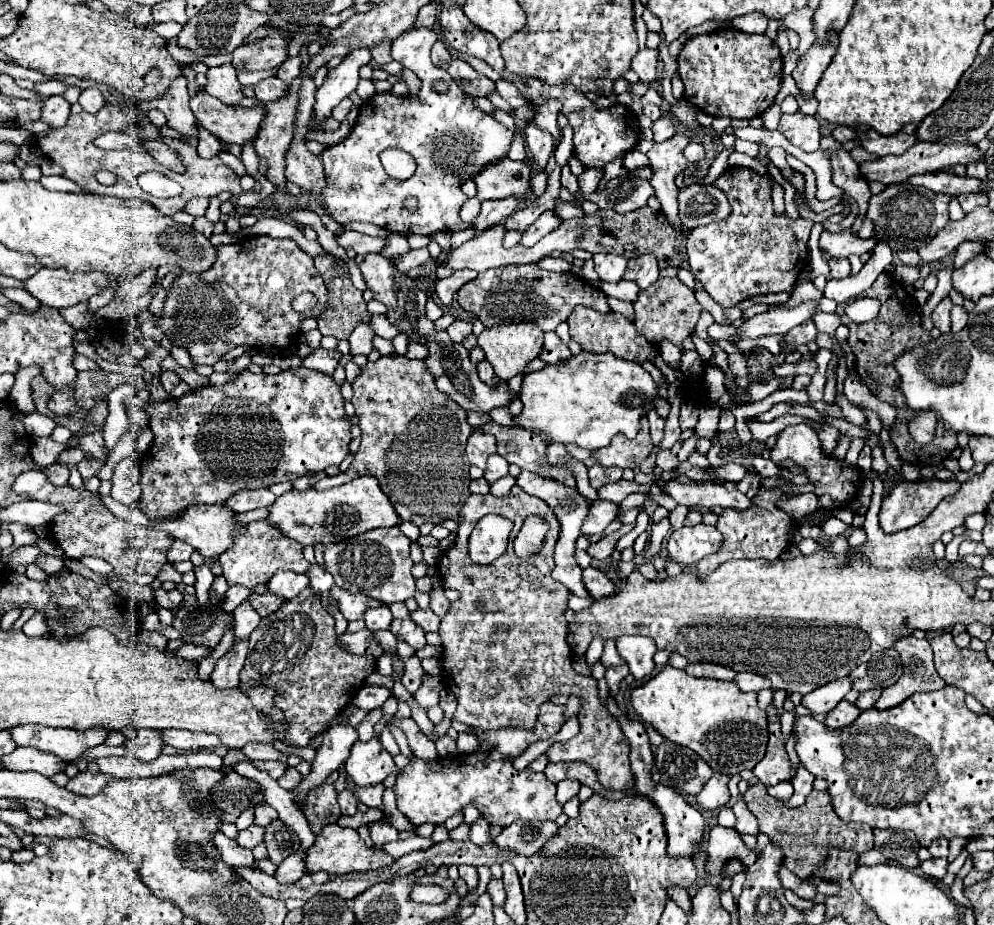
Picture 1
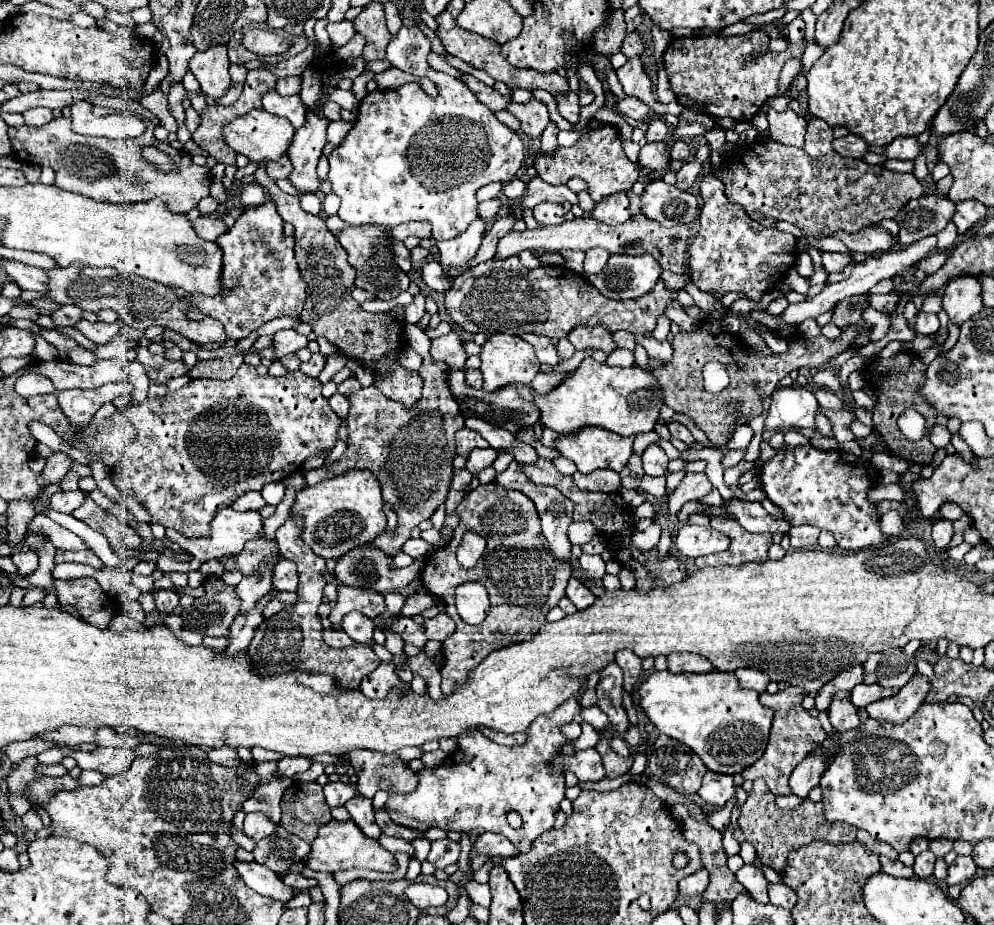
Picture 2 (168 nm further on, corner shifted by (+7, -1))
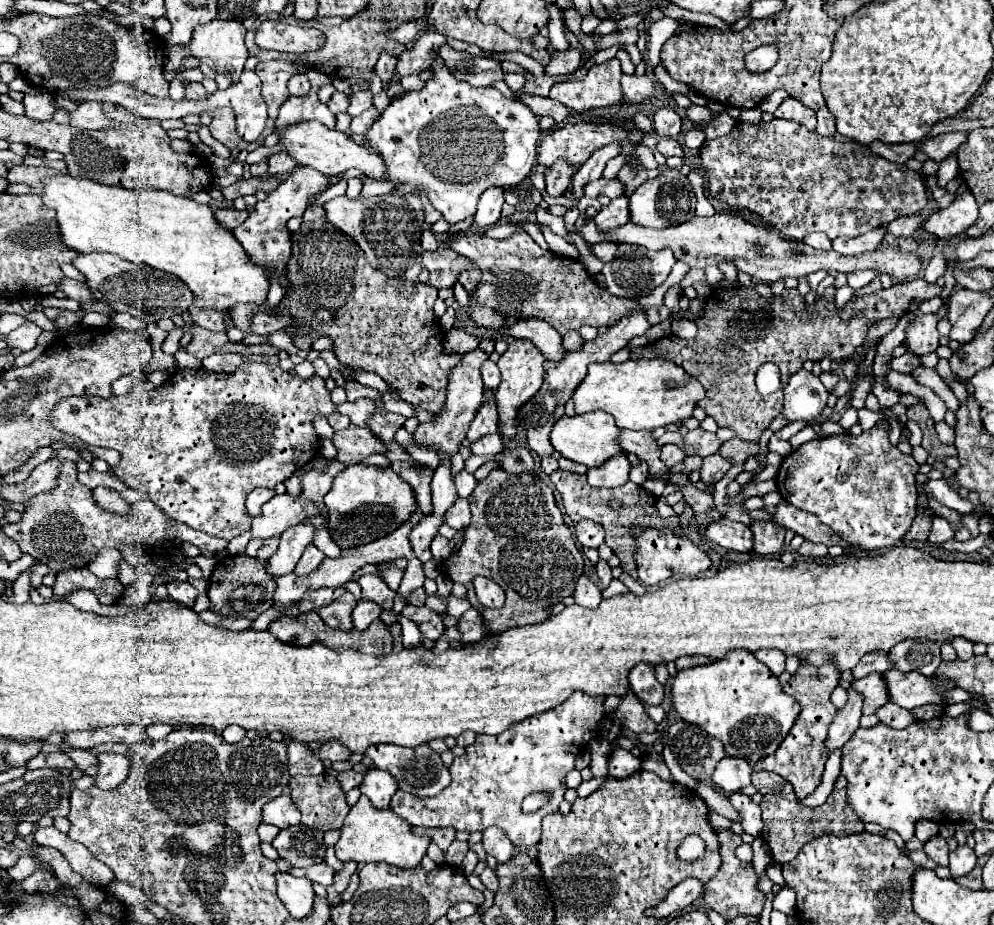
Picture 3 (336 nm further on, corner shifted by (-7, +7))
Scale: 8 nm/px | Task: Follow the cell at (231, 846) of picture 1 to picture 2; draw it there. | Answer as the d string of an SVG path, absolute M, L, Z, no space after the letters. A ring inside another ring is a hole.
M236 862L236 868L238 868L242 880L246 882L246 886L252 888L254 892L262 894L262 896L268 896L272 900L278 900L284 906L296 896L294 888L286 886L278 878L278 874L276 872L270 872L270 868L266 868L266 866L260 866L256 862L252 862L252 864Z

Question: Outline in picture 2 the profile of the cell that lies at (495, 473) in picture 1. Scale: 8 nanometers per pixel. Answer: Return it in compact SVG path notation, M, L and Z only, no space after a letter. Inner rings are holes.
M474 448L466 460L466 470L470 470L476 476L480 470L490 466L496 460L496 456L498 456L498 450L494 448L484 448L484 450Z

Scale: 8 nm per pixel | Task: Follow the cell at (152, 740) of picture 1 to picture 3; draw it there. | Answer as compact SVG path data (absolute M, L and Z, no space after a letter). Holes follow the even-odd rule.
M104 752L98 754L98 778L96 786L100 788L116 788L122 784L130 772L130 758L124 754L114 754L114 752Z

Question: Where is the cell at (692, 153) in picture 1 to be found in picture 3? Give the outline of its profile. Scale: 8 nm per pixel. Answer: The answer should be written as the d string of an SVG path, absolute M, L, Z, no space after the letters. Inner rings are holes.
M692 128L692 130L688 130L686 134L684 134L684 140L686 140L686 146L690 148L690 150L700 150L702 148L702 144L704 144L704 132L702 132L702 128Z

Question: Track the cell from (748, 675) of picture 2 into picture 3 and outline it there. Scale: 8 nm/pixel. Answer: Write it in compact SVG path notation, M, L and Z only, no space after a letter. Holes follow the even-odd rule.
M762 648L762 650L756 652L754 656L756 656L762 664L766 664L774 676L780 676L780 674L784 672L784 660L786 660L786 656L784 656L780 650Z

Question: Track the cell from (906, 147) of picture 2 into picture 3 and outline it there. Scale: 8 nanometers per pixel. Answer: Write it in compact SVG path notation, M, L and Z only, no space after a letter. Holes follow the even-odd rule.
M952 132L952 134L938 134L932 138L926 138L920 144L920 150L928 154L928 158L940 162L946 156L954 154L958 150L958 146L966 140L966 132Z

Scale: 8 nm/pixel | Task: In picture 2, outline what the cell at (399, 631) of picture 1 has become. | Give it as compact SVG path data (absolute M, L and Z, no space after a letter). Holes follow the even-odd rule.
M400 616L398 622L392 626L392 630L394 630L396 634L400 634L406 644L414 644L416 648L424 648L424 644L428 642L426 634L422 632L422 626L416 624L416 622L410 620L410 618Z

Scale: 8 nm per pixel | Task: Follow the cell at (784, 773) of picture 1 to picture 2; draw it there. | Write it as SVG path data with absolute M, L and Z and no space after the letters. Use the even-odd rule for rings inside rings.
M788 686L786 690L780 690L776 694L768 694L768 692L760 694L760 702L774 710L774 722L772 722L770 740L768 740L768 748L766 748L764 756L758 762L754 762L750 768L746 768L742 772L742 778L744 780L764 778L768 788L776 796L792 794L790 786L788 786L792 768L798 766L798 762L802 762L814 746L818 746L826 740L826 732L822 730L818 718L812 718L810 712L804 710L804 706L802 706L804 696L806 696L806 692L802 692L802 688L792 688L792 686Z

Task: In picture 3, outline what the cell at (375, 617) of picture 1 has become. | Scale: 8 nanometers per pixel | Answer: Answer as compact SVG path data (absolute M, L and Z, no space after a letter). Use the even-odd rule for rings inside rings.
M360 600L352 612L352 620L354 620L354 628L356 630L366 630L374 620L378 620L382 614L382 608L376 602L368 602L368 600Z

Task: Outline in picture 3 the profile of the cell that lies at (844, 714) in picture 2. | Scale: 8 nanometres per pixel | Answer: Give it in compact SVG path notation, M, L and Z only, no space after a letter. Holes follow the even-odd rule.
M872 674L866 678L860 678L852 684L852 688L864 696L862 714L876 714L876 710L888 702L888 692L884 692L884 684L880 684L882 674Z

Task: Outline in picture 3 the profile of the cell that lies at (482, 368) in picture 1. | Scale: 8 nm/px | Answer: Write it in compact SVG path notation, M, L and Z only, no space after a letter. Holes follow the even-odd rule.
M486 360L482 364L482 380L484 380L484 388L494 390L500 384L500 370L492 360Z

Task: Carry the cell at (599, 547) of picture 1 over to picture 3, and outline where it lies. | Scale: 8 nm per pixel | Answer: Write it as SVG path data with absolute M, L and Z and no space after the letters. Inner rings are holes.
M598 560L598 564L596 564L596 572L598 572L598 578L600 578L602 586L608 586L610 580L612 580L612 568L610 568L608 560Z

